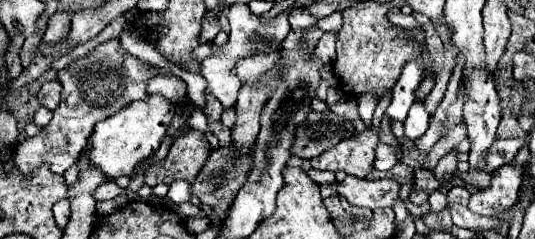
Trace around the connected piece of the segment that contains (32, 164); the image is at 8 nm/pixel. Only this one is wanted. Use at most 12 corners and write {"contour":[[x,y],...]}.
{"contour":[[118,39],[58,71],[52,121],[18,169],[80,159],[94,125],[146,95],[152,73]]}

